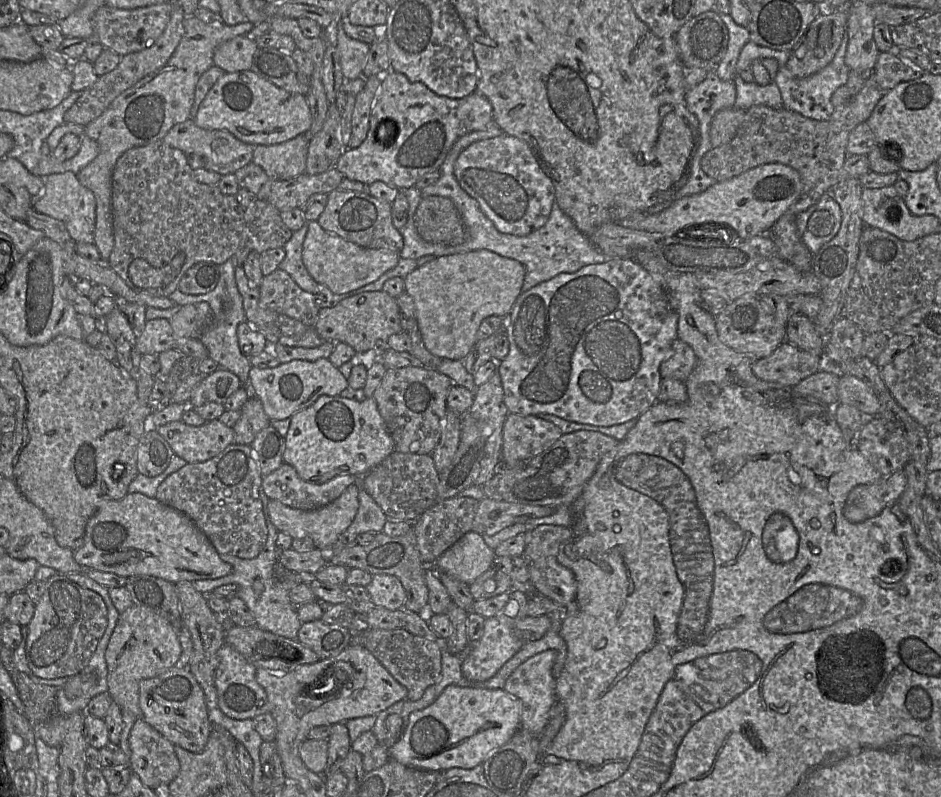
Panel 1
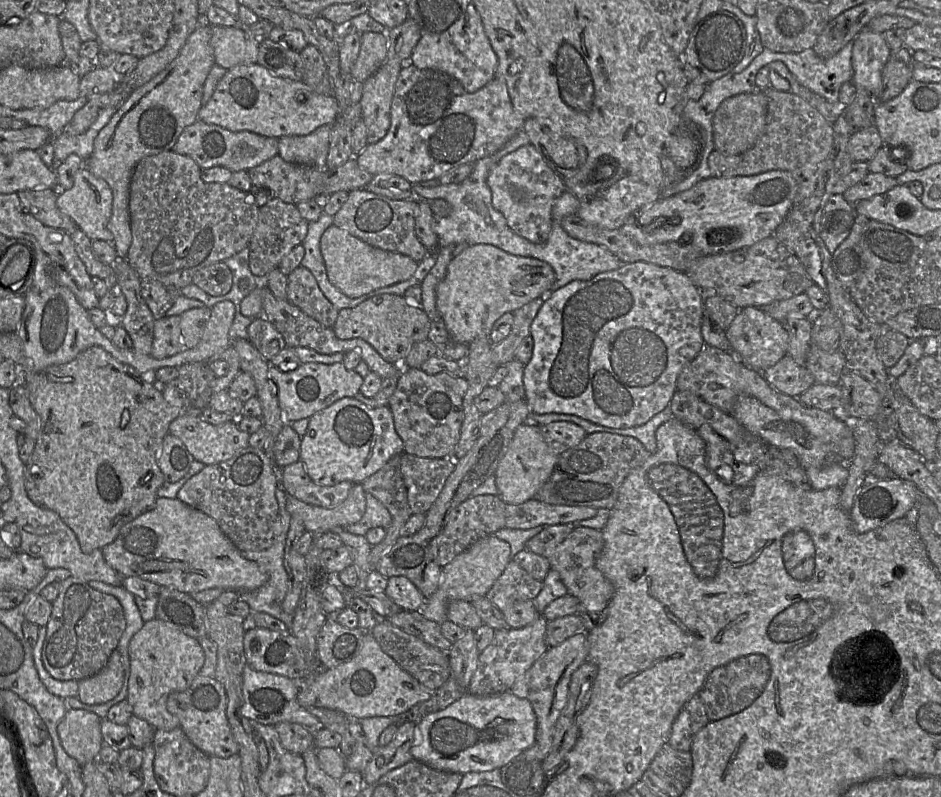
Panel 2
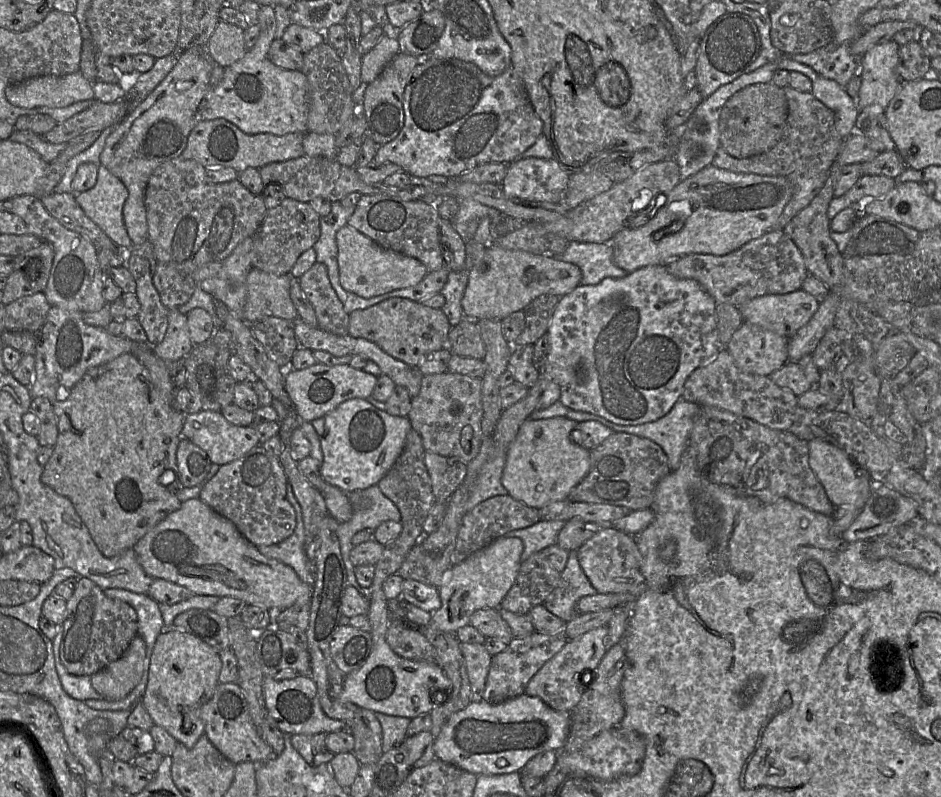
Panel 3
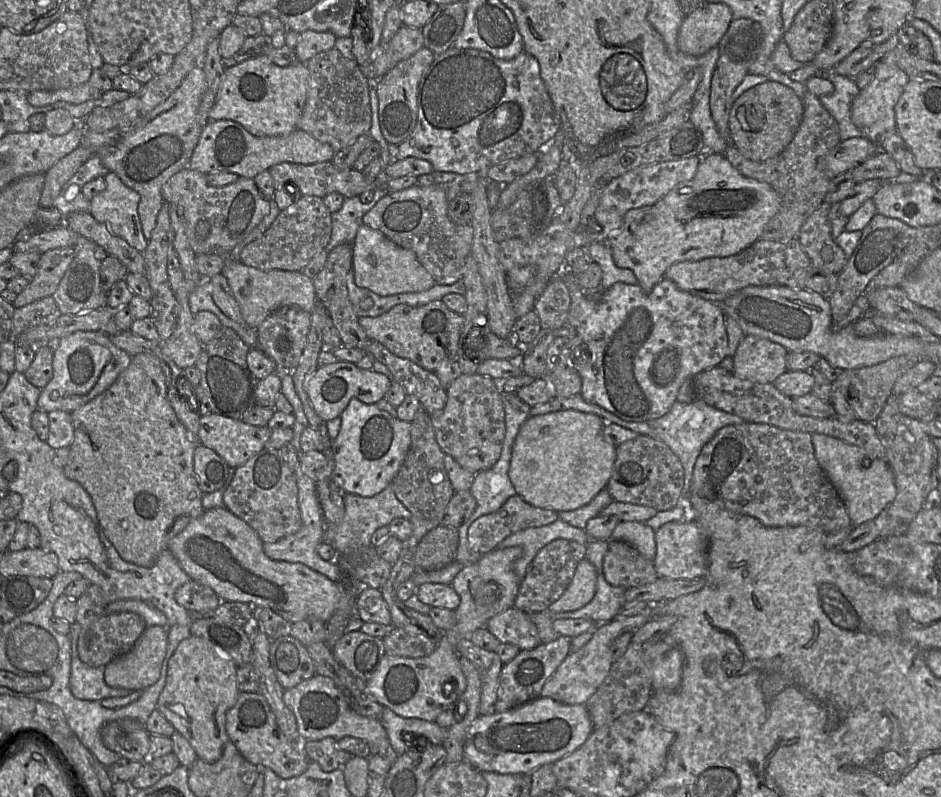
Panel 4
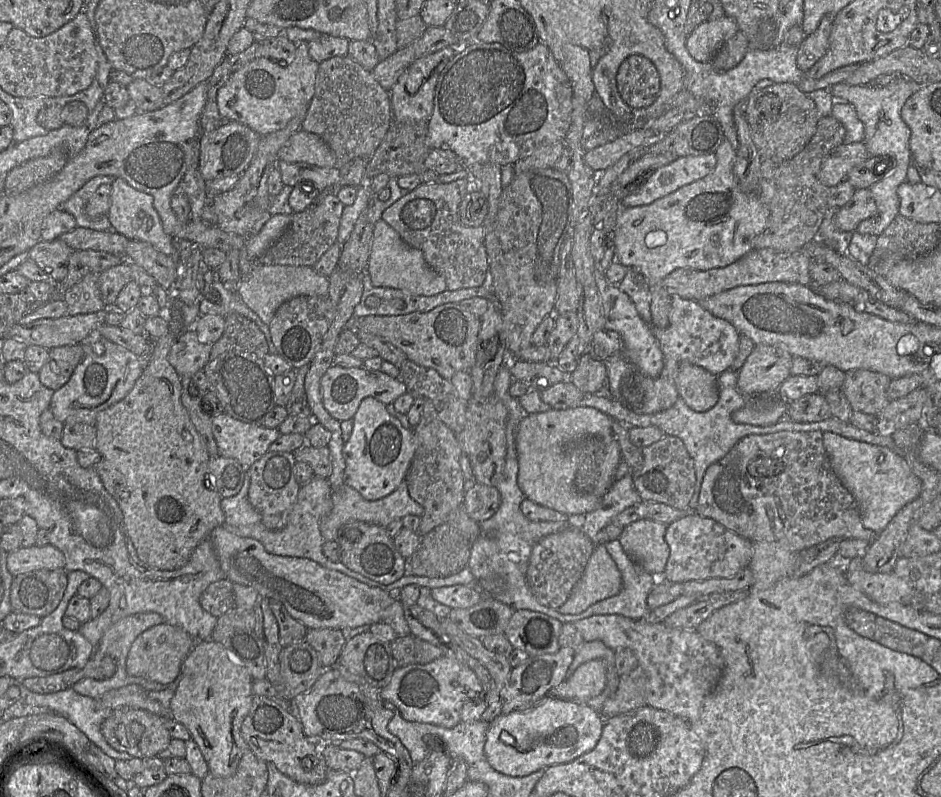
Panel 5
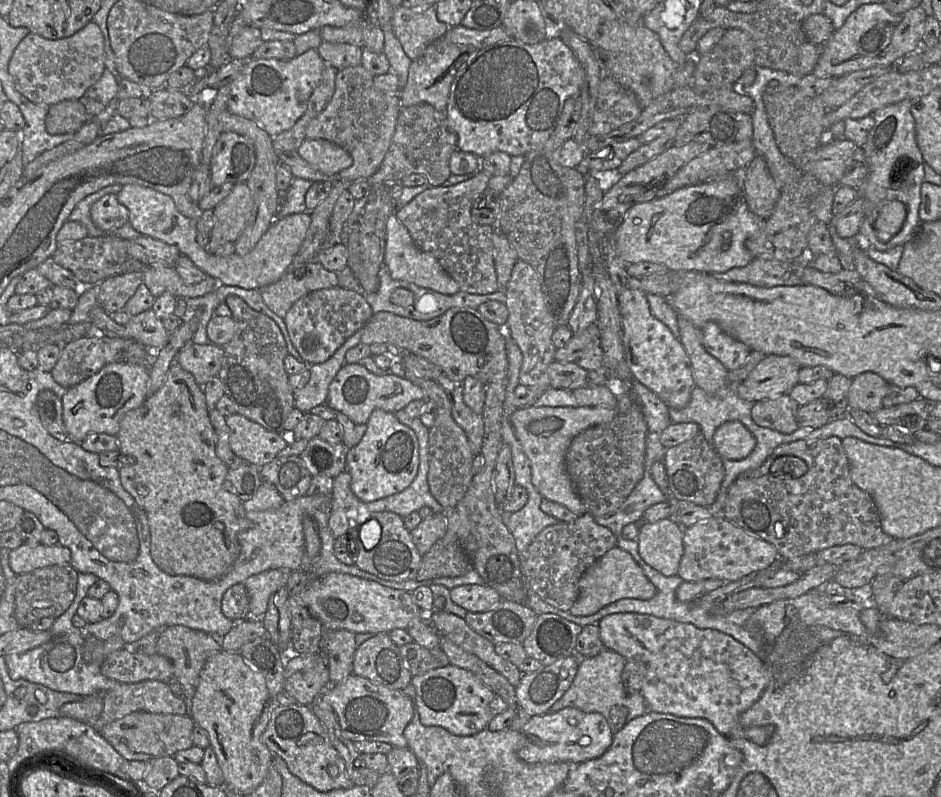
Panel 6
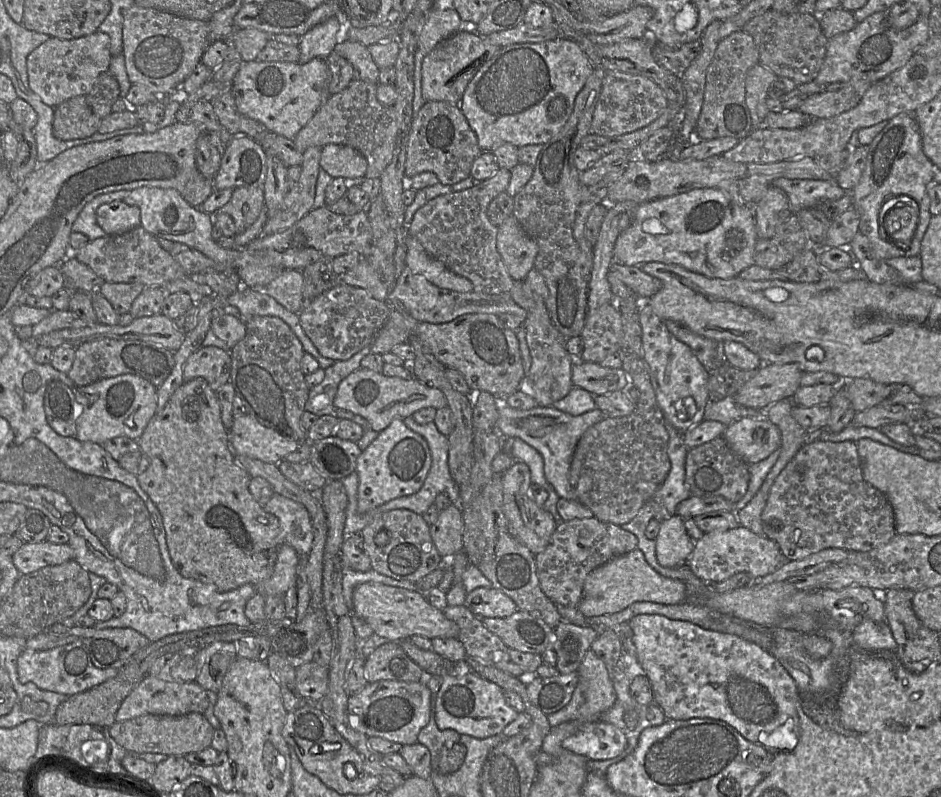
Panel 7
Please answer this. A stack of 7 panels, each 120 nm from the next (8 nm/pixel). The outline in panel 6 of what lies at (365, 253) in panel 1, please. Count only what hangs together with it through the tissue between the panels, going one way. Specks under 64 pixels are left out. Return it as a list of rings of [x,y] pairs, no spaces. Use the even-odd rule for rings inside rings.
[[[392,214],[386,225],[387,238],[384,266],[395,280],[404,280],[441,294],[456,294],[460,291],[458,283],[443,269],[439,261],[430,253],[421,250],[412,239],[408,229]]]

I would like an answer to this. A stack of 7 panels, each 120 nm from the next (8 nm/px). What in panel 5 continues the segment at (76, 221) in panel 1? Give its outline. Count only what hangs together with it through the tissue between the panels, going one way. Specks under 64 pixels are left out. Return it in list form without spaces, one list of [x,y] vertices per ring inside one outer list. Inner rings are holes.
[[[115,178],[110,186],[112,191],[107,218],[113,231],[126,236],[130,240],[147,242],[155,249],[178,259],[177,241],[163,230],[160,216],[153,205],[153,197],[136,190],[121,178]]]

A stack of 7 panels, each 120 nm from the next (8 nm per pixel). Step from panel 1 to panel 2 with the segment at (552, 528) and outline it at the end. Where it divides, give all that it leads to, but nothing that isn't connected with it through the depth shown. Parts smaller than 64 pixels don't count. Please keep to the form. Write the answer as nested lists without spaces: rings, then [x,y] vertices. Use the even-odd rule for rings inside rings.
[[[576,527],[569,534],[569,536],[555,549],[553,554],[548,558],[552,570],[556,570],[562,582],[567,588],[567,594],[576,597],[579,602],[579,610],[576,615],[580,616],[585,631],[593,629],[600,624],[605,618],[606,608],[614,595],[613,584],[603,575],[603,573],[596,567],[596,559],[604,547],[604,539],[602,530],[591,527]]]

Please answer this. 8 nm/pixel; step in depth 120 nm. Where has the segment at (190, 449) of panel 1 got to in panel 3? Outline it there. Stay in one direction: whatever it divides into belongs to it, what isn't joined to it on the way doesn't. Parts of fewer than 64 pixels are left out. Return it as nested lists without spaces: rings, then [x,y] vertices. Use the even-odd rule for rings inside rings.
[[[204,411],[185,415],[182,437],[202,449],[212,463],[222,466],[239,459],[260,445],[254,426],[239,426],[228,422],[220,412]]]

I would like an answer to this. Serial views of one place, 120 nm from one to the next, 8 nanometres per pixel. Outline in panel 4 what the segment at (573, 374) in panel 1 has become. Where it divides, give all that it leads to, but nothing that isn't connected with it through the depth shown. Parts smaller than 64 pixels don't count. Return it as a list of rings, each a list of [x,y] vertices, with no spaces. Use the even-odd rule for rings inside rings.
[[[664,277],[661,281],[659,281],[654,288],[650,292],[645,292],[639,284],[631,285],[631,284],[625,284],[622,282],[617,282],[614,283],[612,286],[610,286],[608,289],[605,290],[600,290],[600,289],[587,289],[586,291],[586,297],[583,298],[583,300],[580,302],[579,305],[573,306],[573,302],[571,302],[571,307],[568,313],[568,317],[566,320],[566,323],[564,327],[573,327],[576,330],[575,337],[572,341],[571,344],[571,351],[572,351],[572,366],[578,371],[579,375],[581,376],[582,380],[582,387],[580,391],[581,397],[590,403],[597,404],[598,406],[602,407],[603,409],[607,410],[608,412],[616,415],[617,417],[630,421],[630,422],[643,422],[643,421],[648,421],[652,420],[655,418],[659,418],[667,414],[672,405],[674,404],[675,401],[677,401],[677,396],[679,393],[679,390],[681,386],[688,380],[691,380],[696,374],[703,372],[705,370],[708,370],[710,368],[713,368],[715,366],[718,366],[726,357],[727,357],[727,349],[728,349],[728,337],[727,337],[727,332],[726,332],[726,315],[721,307],[720,304],[718,303],[713,303],[711,301],[705,300],[699,296],[693,295],[691,293],[685,292],[683,290],[680,290],[671,280],[667,279]],[[579,347],[584,347],[586,351],[581,351],[582,353],[579,353],[577,349]]]

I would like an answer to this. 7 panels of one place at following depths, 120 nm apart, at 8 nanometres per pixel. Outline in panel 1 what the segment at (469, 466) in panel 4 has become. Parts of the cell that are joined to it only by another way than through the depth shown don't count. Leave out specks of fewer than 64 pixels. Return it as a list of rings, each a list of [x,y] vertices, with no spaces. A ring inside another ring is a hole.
[[[427,367],[388,368],[373,393],[372,399],[377,403],[379,412],[383,417],[389,434],[394,440],[395,450],[402,453],[415,453],[430,455],[438,445],[443,419],[447,413],[447,395],[454,382],[447,375]]]

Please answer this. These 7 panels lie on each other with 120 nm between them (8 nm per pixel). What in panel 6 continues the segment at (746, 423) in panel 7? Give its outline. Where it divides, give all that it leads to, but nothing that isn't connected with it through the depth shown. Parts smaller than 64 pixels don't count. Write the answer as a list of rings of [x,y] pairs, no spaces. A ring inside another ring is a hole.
[[[727,421],[714,432],[712,444],[722,459],[741,460],[755,448],[756,439],[740,421]]]

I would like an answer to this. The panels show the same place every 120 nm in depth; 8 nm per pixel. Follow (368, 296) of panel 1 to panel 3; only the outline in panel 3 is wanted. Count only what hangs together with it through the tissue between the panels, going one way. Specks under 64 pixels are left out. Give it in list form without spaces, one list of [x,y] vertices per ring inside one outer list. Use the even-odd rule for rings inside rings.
[[[394,297],[349,313],[348,335],[370,340],[395,359],[417,366],[429,353],[446,348],[451,327],[442,309]]]

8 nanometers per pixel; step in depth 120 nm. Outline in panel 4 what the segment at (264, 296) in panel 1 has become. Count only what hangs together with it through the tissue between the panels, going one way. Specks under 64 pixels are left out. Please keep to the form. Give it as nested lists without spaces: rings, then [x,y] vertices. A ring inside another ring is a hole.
[[[344,243],[335,247],[326,260],[323,269],[313,278],[313,284],[318,300],[322,308],[330,315],[334,327],[337,329],[343,342],[343,346],[358,348],[363,351],[371,344],[365,330],[359,324],[359,318],[352,310],[347,290],[347,275],[352,271],[353,247],[352,244]]]

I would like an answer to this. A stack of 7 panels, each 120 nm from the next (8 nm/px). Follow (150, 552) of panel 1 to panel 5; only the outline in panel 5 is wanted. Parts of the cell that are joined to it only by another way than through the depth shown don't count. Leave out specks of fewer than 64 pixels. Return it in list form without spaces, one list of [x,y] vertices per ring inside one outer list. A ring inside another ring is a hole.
[[[223,525],[214,528],[209,539],[226,579],[255,589],[263,598],[278,600],[308,629],[370,626],[381,622],[381,611],[396,600],[388,591],[370,587],[309,559],[270,554],[258,540],[241,537]]]

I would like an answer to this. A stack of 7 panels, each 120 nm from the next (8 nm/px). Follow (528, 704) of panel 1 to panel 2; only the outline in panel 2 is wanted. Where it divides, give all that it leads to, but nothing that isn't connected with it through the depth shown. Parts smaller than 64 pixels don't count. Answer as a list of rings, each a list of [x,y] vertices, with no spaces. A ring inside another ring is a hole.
[[[578,633],[548,650],[513,684],[510,692],[519,698],[529,700],[536,715],[537,727],[534,744],[525,752],[528,758],[543,761],[551,749],[555,724],[569,694],[571,676],[582,664],[587,662],[587,635]]]

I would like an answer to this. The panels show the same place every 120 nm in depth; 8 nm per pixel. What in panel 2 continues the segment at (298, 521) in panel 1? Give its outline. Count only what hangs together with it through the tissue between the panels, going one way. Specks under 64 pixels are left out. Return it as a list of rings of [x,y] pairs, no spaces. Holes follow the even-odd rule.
[[[354,484],[347,498],[332,508],[309,505],[287,494],[285,507],[291,517],[302,519],[306,531],[322,534],[358,522],[366,509],[365,493],[361,484]]]

